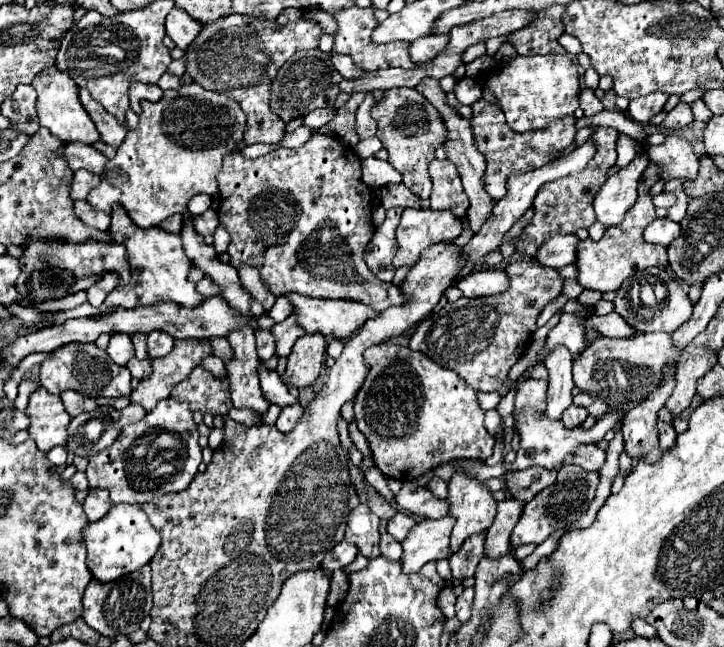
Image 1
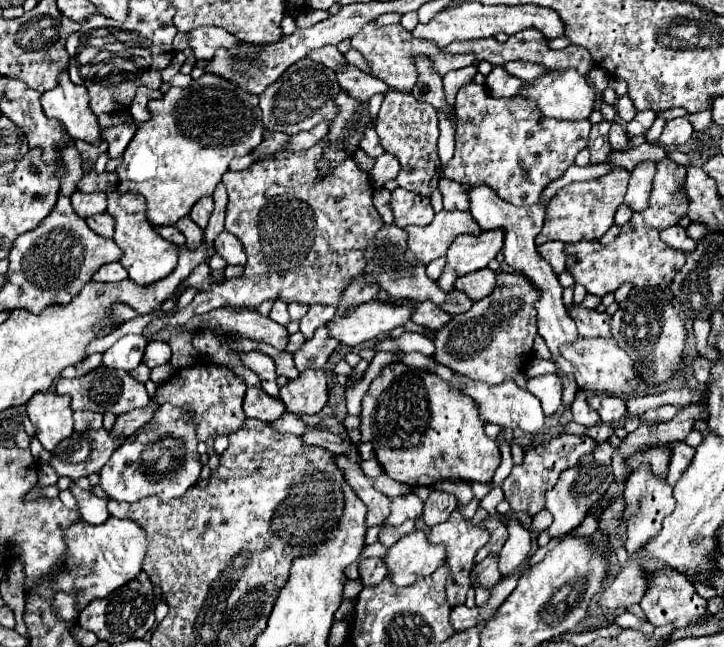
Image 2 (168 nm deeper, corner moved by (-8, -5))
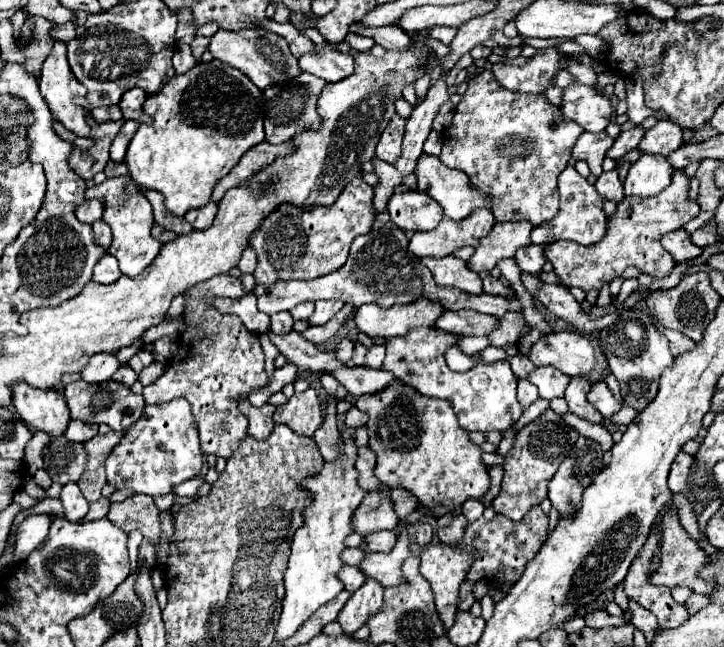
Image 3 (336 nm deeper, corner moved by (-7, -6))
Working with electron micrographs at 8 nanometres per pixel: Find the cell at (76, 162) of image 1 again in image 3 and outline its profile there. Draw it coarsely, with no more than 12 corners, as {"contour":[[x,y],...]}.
{"contour":[[129,176],[87,188],[129,278],[155,260],[151,204]]}

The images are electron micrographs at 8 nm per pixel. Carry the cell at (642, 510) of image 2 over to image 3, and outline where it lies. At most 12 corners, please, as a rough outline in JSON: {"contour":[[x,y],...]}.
{"contour":[[653,532],[623,580],[631,600],[657,616],[659,628],[679,628],[689,618],[671,588],[649,584],[659,550]]}

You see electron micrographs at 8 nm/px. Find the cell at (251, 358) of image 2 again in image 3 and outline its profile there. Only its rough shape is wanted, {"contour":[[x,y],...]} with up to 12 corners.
{"contour":[[235,276],[187,290],[179,356],[143,388],[185,398],[203,454],[231,458],[237,410],[267,386],[263,350],[209,296],[243,298]]}

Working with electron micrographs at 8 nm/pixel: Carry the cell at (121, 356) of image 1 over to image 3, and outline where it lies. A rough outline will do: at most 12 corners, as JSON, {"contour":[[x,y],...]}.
{"contour":[[95,354],[79,374],[85,382],[109,380],[121,364]]}

